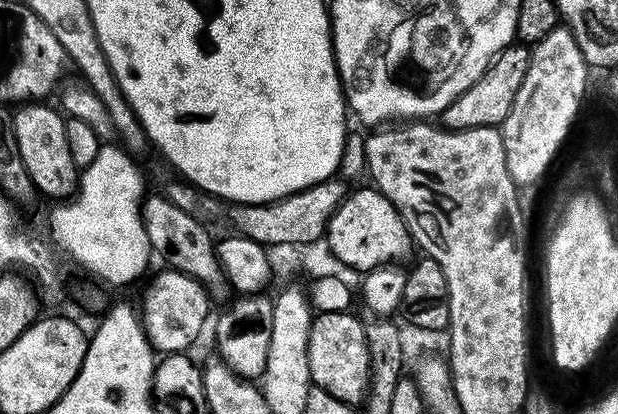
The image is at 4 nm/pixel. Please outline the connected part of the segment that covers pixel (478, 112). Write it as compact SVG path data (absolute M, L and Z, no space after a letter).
M518 42L505 48L494 57L494 61L487 66L484 74L455 98L440 114L440 124L443 129L459 132L469 128L498 128L508 118L512 104L516 100L516 92L524 83L524 76L528 73L531 49Z

